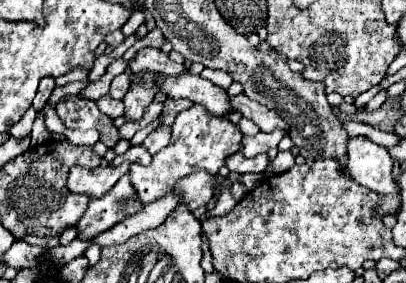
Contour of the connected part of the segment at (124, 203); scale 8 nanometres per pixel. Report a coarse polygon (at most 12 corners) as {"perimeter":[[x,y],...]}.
{"perimeter":[[124,175],[104,197],[90,199],[78,237],[90,239],[140,211]]}

